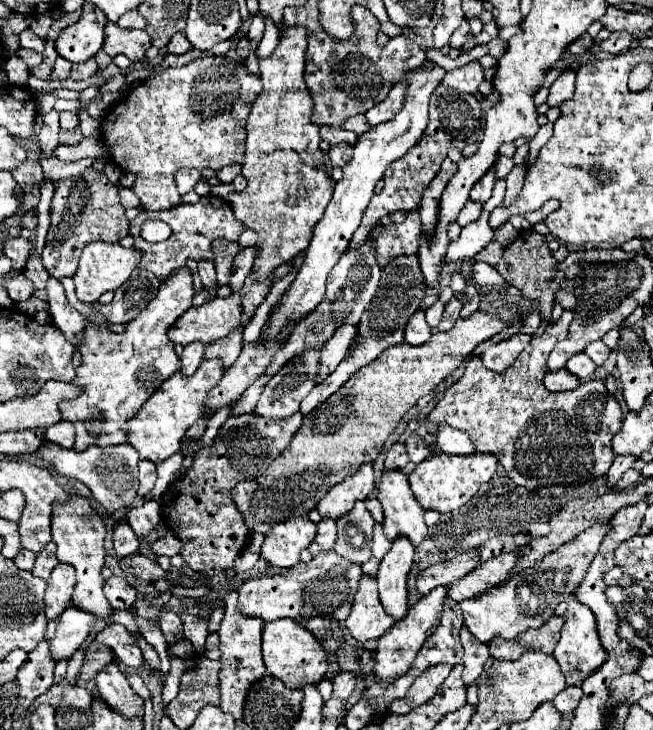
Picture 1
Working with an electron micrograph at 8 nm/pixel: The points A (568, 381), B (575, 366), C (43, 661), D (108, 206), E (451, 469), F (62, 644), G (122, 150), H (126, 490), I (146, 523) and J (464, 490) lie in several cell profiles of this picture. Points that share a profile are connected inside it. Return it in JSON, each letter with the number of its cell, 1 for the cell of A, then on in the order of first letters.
{"A":1,"B":2,"C":3,"D":4,"E":5,"F":6,"G":7,"H":8,"I":9,"J":5}

